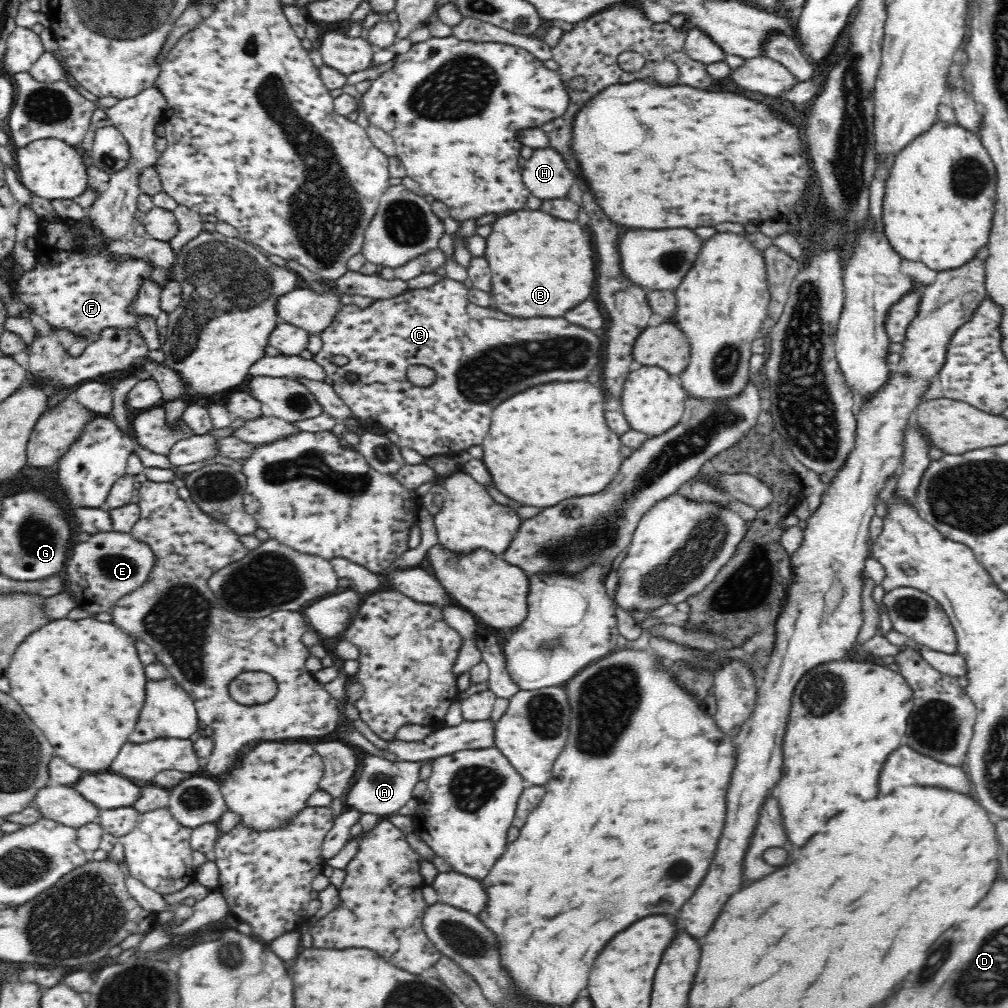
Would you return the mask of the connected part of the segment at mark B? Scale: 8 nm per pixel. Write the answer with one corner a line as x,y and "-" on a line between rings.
522,208
497,217
492,223
492,234
486,239
485,257
492,273
492,306
514,318
564,316
580,302
588,300
596,280
596,262
590,234
576,221
560,220
541,209

